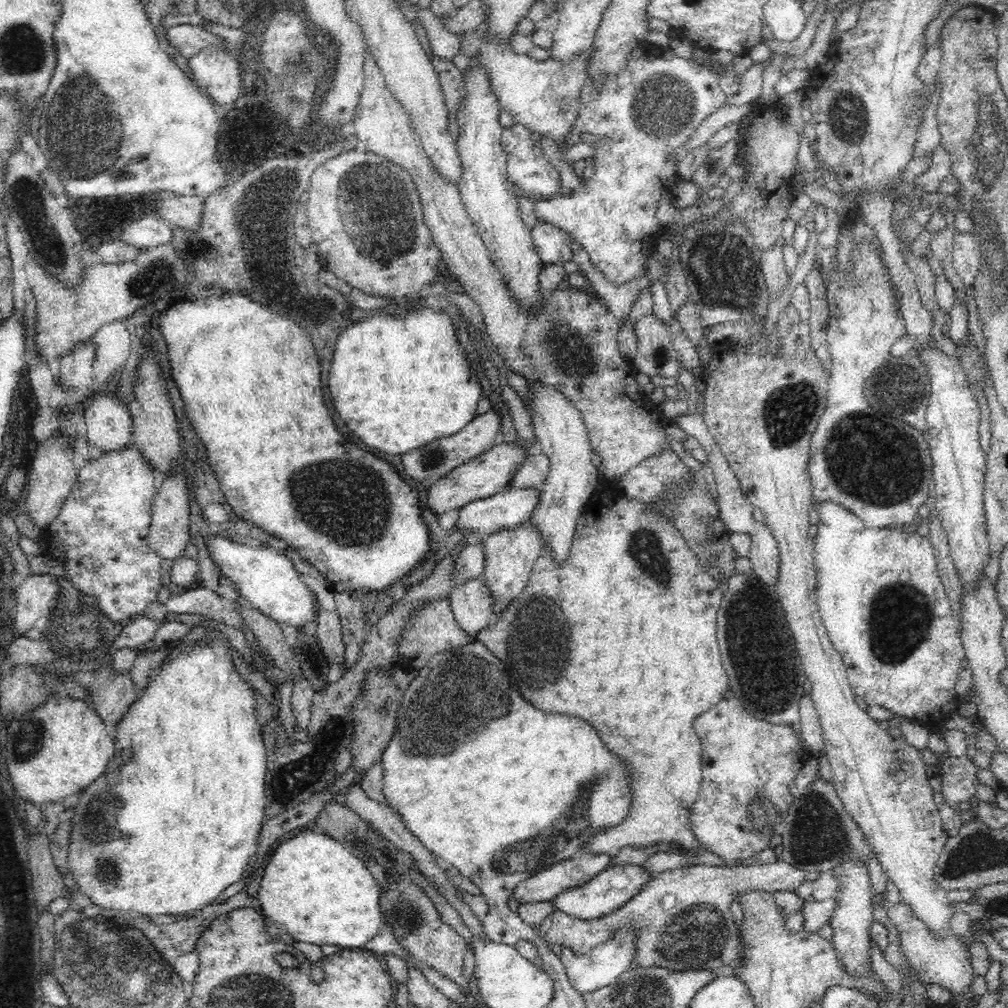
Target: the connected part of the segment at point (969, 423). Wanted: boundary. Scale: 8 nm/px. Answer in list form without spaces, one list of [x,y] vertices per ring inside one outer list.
[[[928,344],[928,348],[920,354],[920,358],[928,366],[928,375],[930,375],[931,394],[929,398],[926,420],[928,423],[927,442],[933,458],[933,478],[935,498],[934,502],[938,515],[942,519],[942,527],[948,534],[948,547],[950,555],[954,561],[954,567],[960,572],[962,582],[972,584],[978,574],[986,566],[988,558],[988,537],[986,534],[986,519],[983,503],[984,496],[984,477],[986,474],[985,452],[980,448],[978,442],[978,425],[980,422],[980,408],[978,402],[969,389],[968,374],[959,364],[956,355],[954,358],[948,358],[942,350],[932,348],[934,344]]]

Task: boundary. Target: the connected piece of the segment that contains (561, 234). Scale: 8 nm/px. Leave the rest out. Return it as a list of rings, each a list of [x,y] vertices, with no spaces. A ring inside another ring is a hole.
[[[538,222],[531,229],[535,249],[544,265],[570,265],[573,238],[552,223]]]

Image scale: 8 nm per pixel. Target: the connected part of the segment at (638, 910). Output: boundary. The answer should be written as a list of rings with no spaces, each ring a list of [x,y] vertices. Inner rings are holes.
[[[783,860],[764,865],[738,866],[737,868],[705,864],[689,865],[656,874],[640,893],[630,898],[625,905],[609,912],[606,918],[584,921],[554,910],[537,925],[537,932],[548,945],[561,946],[562,943],[566,943],[566,945],[572,946],[576,953],[587,953],[592,947],[605,941],[618,925],[632,923],[638,931],[636,934],[638,954],[636,954],[632,966],[648,967],[652,964],[660,964],[673,970],[712,967],[713,970],[727,973],[740,964],[737,954],[739,934],[736,932],[736,927],[738,924],[734,921],[734,915],[730,911],[730,905],[734,902],[734,892],[755,888],[755,890],[769,891],[770,893],[774,890],[777,893],[782,891],[795,893],[798,887],[805,882],[803,880],[813,881],[816,878],[818,878],[818,873],[802,870]]]

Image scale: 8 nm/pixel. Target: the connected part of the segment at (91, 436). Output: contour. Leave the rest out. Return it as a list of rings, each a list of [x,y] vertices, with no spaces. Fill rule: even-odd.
[[[112,392],[96,396],[88,408],[81,406],[80,412],[88,426],[88,442],[98,446],[100,452],[119,449],[131,443],[131,415],[128,414],[128,407]]]

